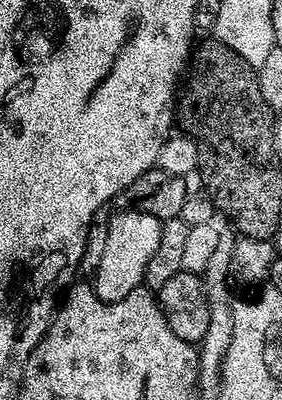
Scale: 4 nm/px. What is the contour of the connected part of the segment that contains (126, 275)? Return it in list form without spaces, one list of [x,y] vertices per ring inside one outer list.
[[[116,212],[109,218],[108,229],[104,232],[104,245],[100,248],[100,261],[96,264],[96,277],[91,277],[90,280],[102,303],[118,302],[126,298],[130,290],[144,284],[146,265],[149,264],[154,250],[158,250],[158,241],[161,238],[162,222],[149,212]]]

